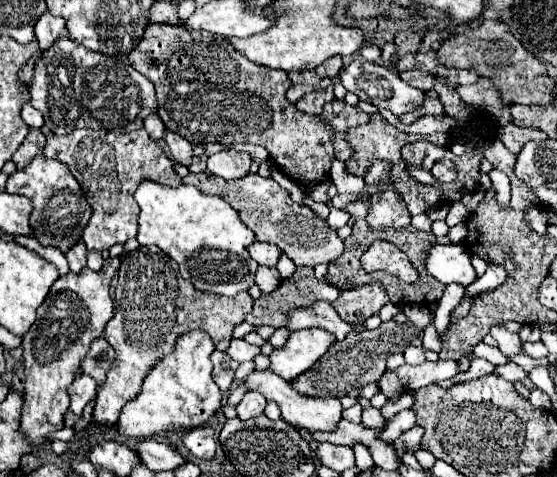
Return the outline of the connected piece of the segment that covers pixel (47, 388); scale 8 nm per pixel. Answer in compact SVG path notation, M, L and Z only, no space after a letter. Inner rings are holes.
M120 256L108 258L98 272L86 266L78 274L68 272L60 276L52 284L44 304L38 308L36 322L22 340L26 390L20 432L32 444L32 448L44 446L54 430L64 428L64 414L70 408L68 386L76 378L74 372L80 368L80 362L84 360L92 340L104 334L108 320L114 316L110 284L120 270L120 262Z

